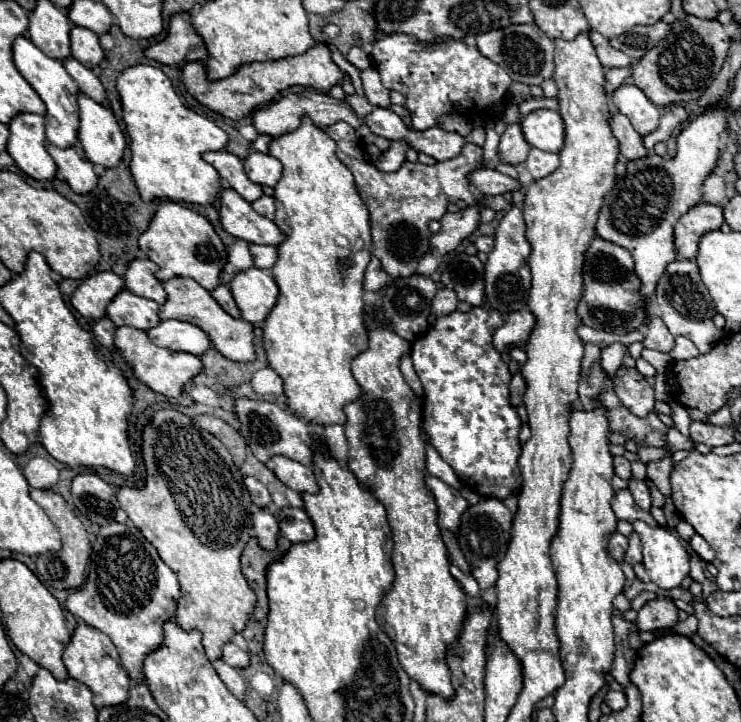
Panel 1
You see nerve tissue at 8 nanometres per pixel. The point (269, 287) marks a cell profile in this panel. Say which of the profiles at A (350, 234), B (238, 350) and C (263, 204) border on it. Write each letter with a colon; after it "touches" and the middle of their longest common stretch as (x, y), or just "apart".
A: touches (275, 300)
B: touches (248, 321)
C: apart

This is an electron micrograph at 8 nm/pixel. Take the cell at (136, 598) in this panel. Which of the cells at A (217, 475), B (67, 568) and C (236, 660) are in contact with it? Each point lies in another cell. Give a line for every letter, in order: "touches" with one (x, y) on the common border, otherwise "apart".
A: touches (163, 561)
B: touches (86, 567)
C: apart

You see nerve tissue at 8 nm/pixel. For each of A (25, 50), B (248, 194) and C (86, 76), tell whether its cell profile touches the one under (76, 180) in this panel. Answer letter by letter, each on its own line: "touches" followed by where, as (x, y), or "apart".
A: touches (62, 147)
B: apart
C: apart

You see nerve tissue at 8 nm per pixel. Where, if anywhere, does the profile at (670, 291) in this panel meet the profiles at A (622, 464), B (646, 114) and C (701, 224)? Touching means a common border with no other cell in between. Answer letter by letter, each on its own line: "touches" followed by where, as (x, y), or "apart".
A: apart
B: apart
C: touches (685, 258)

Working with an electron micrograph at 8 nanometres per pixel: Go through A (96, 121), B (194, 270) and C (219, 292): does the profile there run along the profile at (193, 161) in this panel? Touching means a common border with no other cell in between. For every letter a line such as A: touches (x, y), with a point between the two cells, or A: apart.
A: touches (125, 134)
B: touches (174, 201)
C: apart

